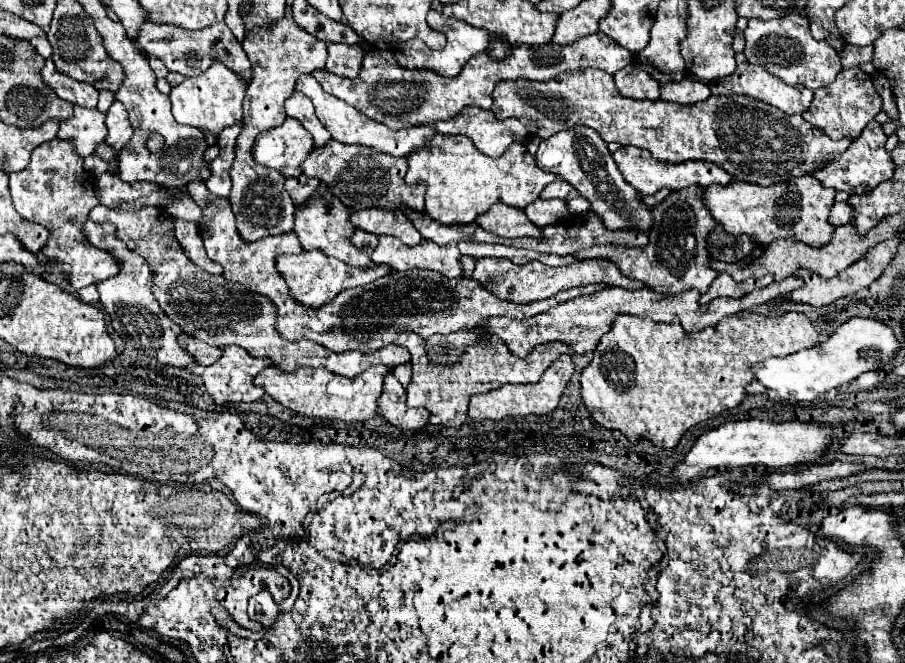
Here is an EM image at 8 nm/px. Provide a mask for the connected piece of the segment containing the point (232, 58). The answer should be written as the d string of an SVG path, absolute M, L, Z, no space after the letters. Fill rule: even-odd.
M143 22L139 26L135 44L139 48L143 48L149 56L159 58L171 72L181 72L185 76L197 76L199 72L209 68L213 58L219 58L219 60L223 60L223 64L227 64L227 68L241 72L241 76L245 80L251 78L251 64L241 48L241 44L237 42L237 38L233 36L233 32L227 28L225 22L217 22L203 30L187 30L177 24L153 24L153 22L147 24L147 22Z

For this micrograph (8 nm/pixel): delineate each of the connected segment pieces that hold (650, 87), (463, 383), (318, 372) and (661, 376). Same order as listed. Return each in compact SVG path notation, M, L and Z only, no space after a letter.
M629 70L629 74L615 74L617 90L635 100L657 100L659 98L659 82L651 78L645 70Z
M403 332L397 336L395 344L405 346L411 352L411 366L413 366L413 378L407 388L407 404L411 408L423 406L429 408L433 416L441 420L443 426L449 428L461 428L461 424L467 418L467 404L469 398L477 392L489 392L495 388L501 388L503 384L527 384L537 382L545 368L559 356L559 354L571 354L571 346L563 342L547 342L533 348L525 358L515 358L509 348L499 340L499 336L483 336L475 344L469 344L461 358L453 364L435 364L427 356L425 340L415 332Z
M277 366L265 368L255 376L255 386L261 386L273 400L283 404L289 410L295 410L301 416L311 418L333 418L345 422L361 422L379 414L377 398L383 392L383 380L389 368L369 368L359 374L355 380L331 374L323 368L297 368L293 372L285 372Z
M747 312L743 316L739 314L733 314L733 316L727 316L723 318L721 322L717 322L715 326L709 326L709 328L703 328L703 330L697 330L697 332L687 332L679 322L669 322L669 324L663 324L663 322L653 322L653 320L643 320L639 316L631 316L631 314L619 314L613 324L611 324L611 330L601 338L599 346L595 348L593 352L593 360L587 364L587 368L581 372L581 400L583 404L587 406L587 410L593 414L593 418L599 422L599 425L609 428L610 430L621 430L631 442L635 442L639 436L645 436L649 438L653 444L661 446L661 448L673 448L681 434L691 428L693 424L697 422L703 422L711 416L717 416L719 412L727 410L727 408L735 408L743 398L745 398L745 386L753 380L753 372L749 370L751 364L755 362L761 362L765 358L771 358L771 356L787 356L787 354L793 354L793 352L799 352L803 348L813 348L815 344L819 344L819 338L817 338L817 330L813 328L811 320L805 316L805 314L797 314L797 312L787 312L787 314L781 314L781 316L765 316L765 314L757 314L757 312Z

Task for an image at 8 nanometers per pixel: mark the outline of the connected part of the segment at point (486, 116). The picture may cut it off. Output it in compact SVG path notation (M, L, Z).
M477 106L463 108L457 116L447 122L435 124L439 132L463 134L475 142L475 146L487 156L501 156L509 144L525 142L529 132L517 118L497 120L491 110Z

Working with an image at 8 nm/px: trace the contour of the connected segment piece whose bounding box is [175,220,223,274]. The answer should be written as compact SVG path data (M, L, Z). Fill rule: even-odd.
M177 220L177 222L175 222L175 234L177 234L179 244L183 246L185 254L191 258L193 264L203 266L209 274L221 274L221 272L223 272L223 268L221 268L217 262L209 260L209 256L205 254L203 240L201 240L201 236L199 236L197 226L193 226L193 224L189 224L189 222Z

